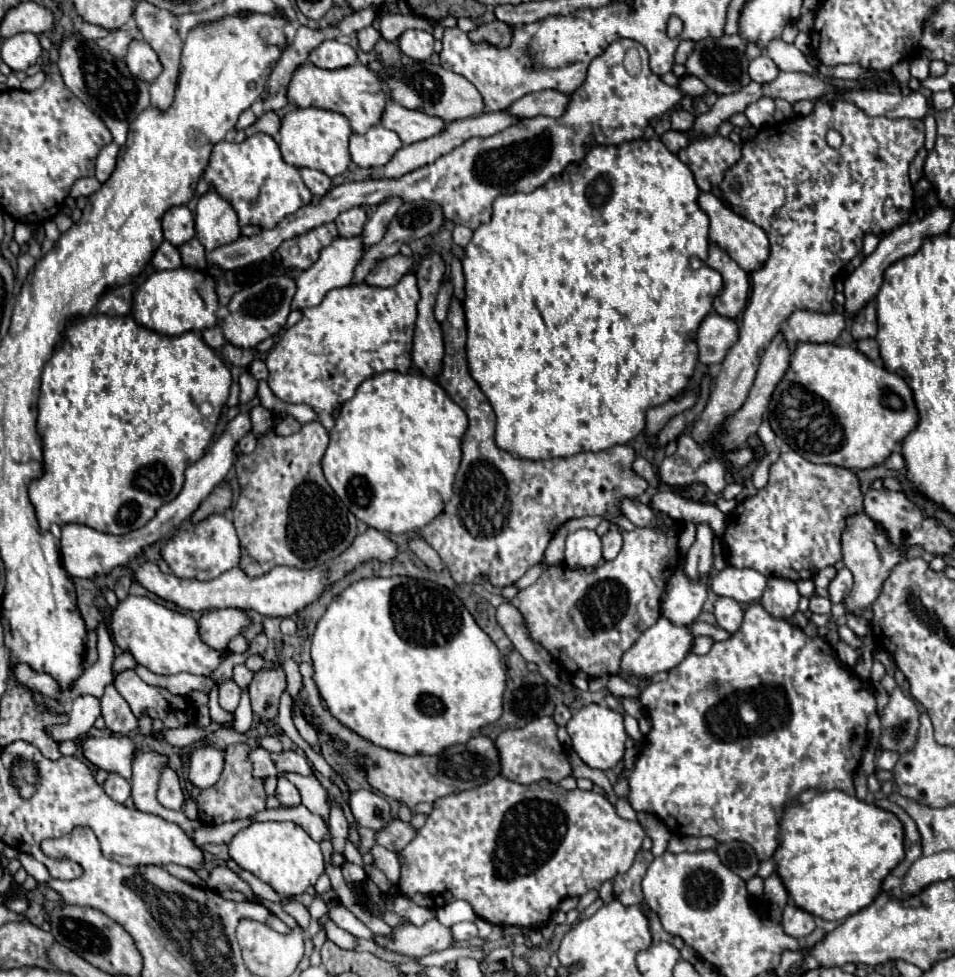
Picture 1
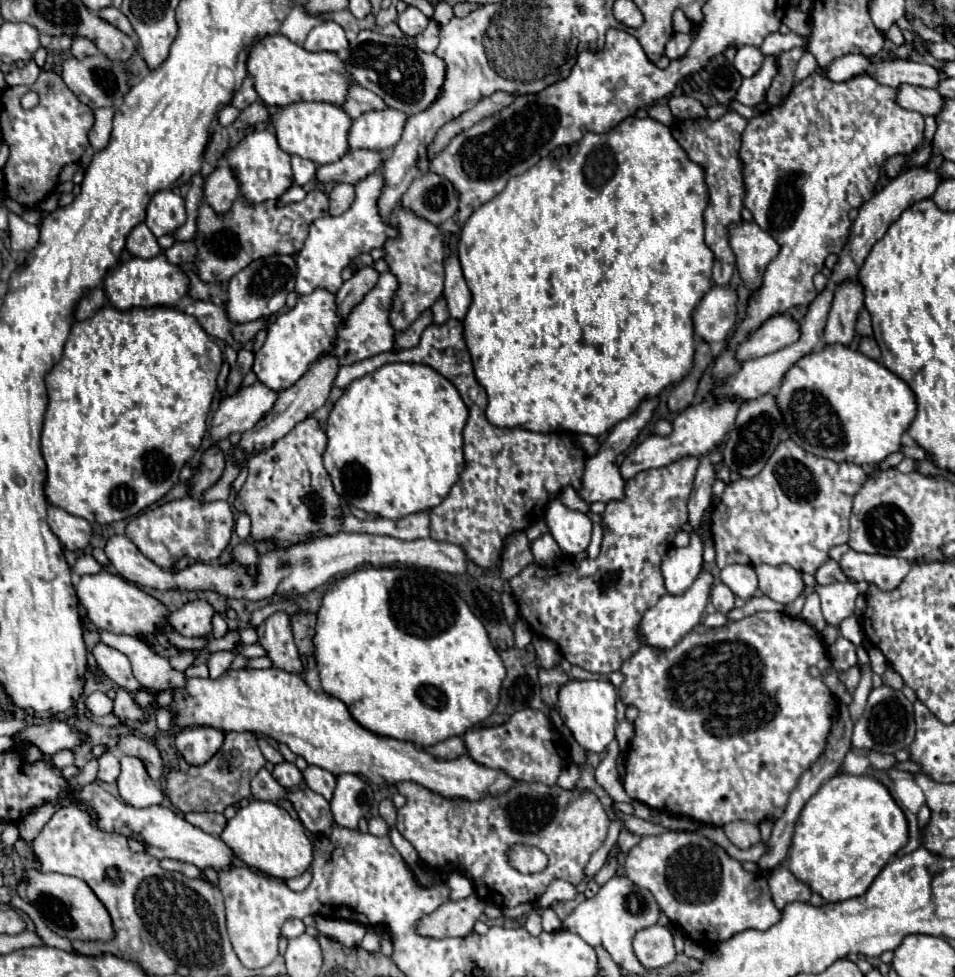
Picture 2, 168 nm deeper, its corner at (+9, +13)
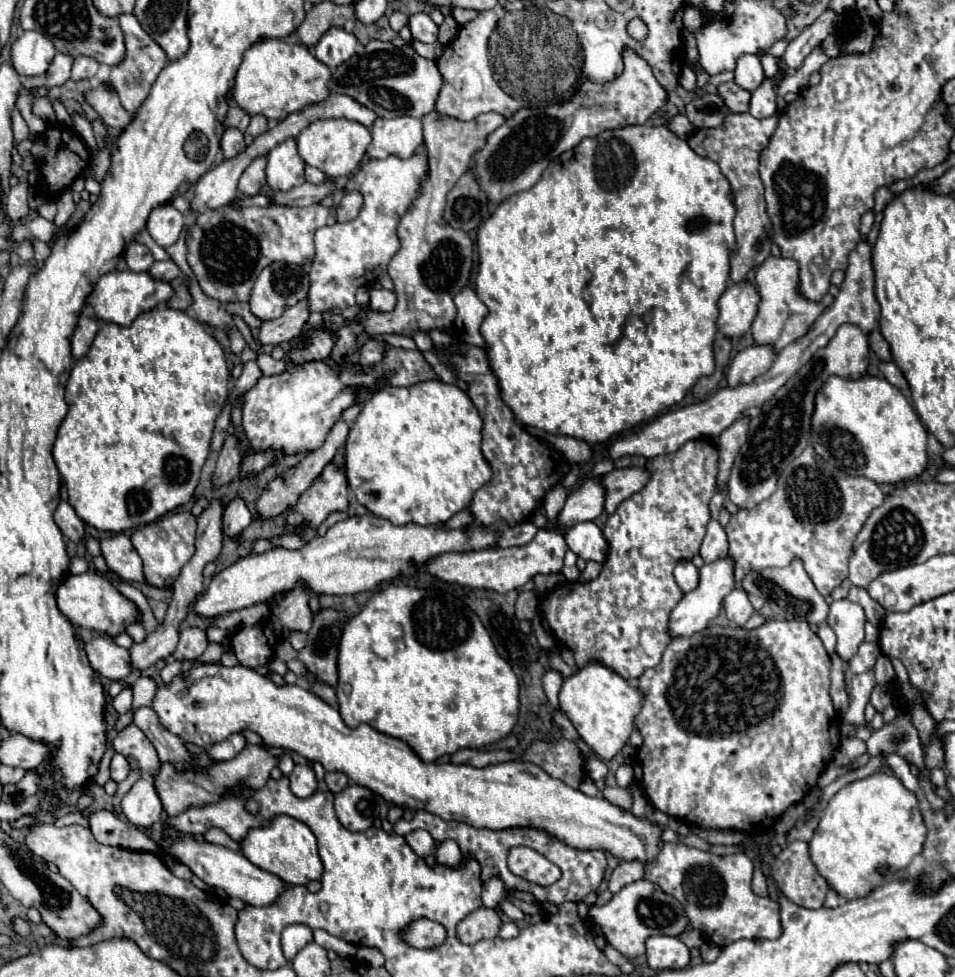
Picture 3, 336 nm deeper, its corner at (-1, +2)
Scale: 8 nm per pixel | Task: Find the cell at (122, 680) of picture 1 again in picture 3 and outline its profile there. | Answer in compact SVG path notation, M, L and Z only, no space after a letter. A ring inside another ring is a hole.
M98 635L84 641L84 651L90 667L106 679L128 679L132 675L128 649L118 647L110 635Z

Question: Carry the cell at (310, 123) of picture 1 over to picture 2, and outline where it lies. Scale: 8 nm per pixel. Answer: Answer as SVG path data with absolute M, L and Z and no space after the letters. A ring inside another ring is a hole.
M294 102L290 106L280 108L270 120L272 120L272 126L276 130L276 138L278 138L280 148L288 154L308 158L308 160L316 162L318 166L322 166L322 164L330 164L330 162L340 160L348 152L346 134L348 134L348 126L352 124L352 120L342 108L338 108L334 104Z

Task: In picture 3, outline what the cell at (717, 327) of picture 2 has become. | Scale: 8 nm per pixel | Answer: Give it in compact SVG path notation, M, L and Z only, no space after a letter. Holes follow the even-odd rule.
M750 281L732 283L718 301L718 329L730 339L742 337L758 313L758 303L760 293Z

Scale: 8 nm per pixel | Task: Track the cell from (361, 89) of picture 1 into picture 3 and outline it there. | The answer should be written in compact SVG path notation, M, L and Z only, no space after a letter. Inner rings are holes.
M262 39L244 53L230 101L250 117L264 115L266 119L282 121L306 105L324 101L328 97L326 81L330 81L328 67L312 57L306 47L298 43L286 43L284 39Z

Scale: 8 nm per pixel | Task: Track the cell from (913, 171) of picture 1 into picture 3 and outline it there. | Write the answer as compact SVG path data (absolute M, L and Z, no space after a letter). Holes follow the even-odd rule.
M880 187L876 193L874 193L874 213L882 213L886 201L890 199L892 191L888 187Z

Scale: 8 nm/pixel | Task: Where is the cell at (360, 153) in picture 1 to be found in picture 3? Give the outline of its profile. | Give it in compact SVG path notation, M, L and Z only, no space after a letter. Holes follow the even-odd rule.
M414 117L376 119L372 125L372 143L368 147L368 157L372 157L372 159L386 159L388 155L410 157L422 143L424 143L424 137L422 137L422 121L420 119L414 119Z

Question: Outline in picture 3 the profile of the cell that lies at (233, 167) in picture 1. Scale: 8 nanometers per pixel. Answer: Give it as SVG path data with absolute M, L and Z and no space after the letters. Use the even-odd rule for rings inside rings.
M288 137L268 153L266 165L268 185L274 185L274 189L292 189L294 185L302 185L304 167L306 163L296 151L296 141Z

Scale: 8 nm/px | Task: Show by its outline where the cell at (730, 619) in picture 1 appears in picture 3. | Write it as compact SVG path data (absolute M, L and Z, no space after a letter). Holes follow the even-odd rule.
M734 589L726 599L724 599L724 611L728 615L728 619L742 627L754 613L754 607L750 605L750 599L748 595L742 591L742 589Z

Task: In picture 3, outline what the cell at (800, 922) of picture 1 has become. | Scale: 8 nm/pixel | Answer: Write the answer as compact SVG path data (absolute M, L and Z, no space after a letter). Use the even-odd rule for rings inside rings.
M792 841L782 849L772 865L772 877L796 905L808 909L820 909L824 905L828 883L812 863L806 841Z

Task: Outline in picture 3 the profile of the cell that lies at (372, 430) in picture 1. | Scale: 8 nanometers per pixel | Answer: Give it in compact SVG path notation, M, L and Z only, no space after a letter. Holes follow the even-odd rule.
M436 379L412 387L384 387L364 403L348 433L344 445L346 477L358 503L374 515L386 517L394 525L406 525L410 521L418 525L442 525L466 509L474 493L492 479L492 469L480 445L482 417L466 391Z

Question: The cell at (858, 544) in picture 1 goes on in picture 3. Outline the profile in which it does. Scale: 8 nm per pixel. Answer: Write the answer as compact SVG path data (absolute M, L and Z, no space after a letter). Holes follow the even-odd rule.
M848 599L834 601L830 605L828 625L834 629L838 637L836 653L844 663L848 663L850 657L854 657L854 653L858 651L858 645L864 641L866 615L862 613L862 607Z

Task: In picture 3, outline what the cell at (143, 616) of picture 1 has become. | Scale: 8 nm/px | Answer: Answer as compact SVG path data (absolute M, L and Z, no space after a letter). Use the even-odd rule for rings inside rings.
M96 571L80 573L80 575L68 575L60 581L56 589L56 603L58 609L64 617L68 617L70 623L82 627L82 629L92 629L98 633L106 633L110 637L116 637L126 629L126 625L134 623L134 603L126 599L116 587L110 585L106 577L102 577Z

